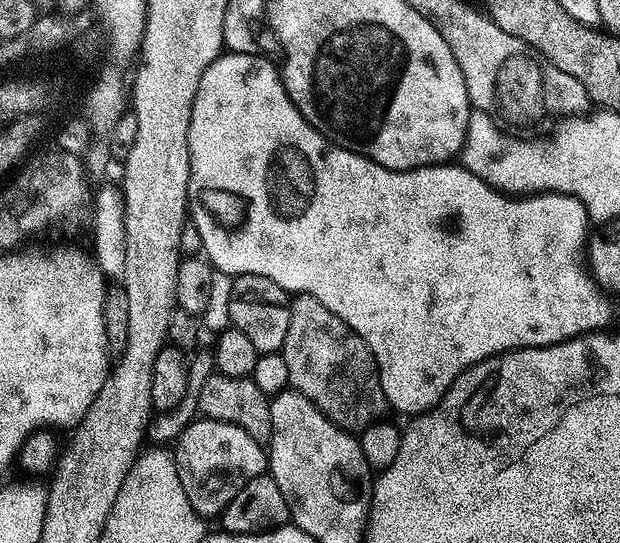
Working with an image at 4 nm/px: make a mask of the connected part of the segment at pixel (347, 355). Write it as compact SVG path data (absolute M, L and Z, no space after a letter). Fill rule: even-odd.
M300 293L292 296L289 304L287 337L279 354L287 363L289 387L307 397L307 401L316 405L333 424L343 428L344 431L360 433L378 422L384 416L381 414L387 411L383 385L381 378L377 376L377 362L373 360L373 354L365 339L359 337L359 333L352 331L335 313L331 313L331 309L327 309L327 305L323 305L315 297Z

